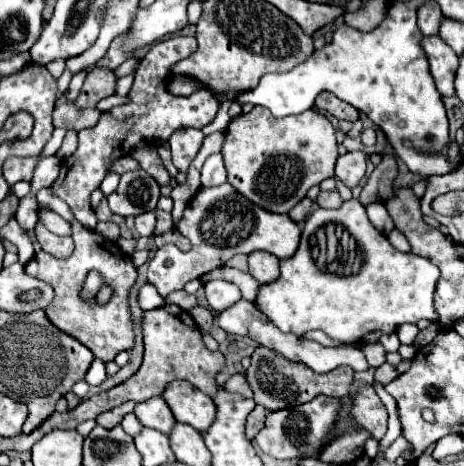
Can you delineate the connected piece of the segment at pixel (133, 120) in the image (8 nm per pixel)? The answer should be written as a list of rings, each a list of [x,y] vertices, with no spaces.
[[[169,37],[165,41],[157,41],[151,45],[143,61],[139,63],[135,71],[135,81],[129,91],[129,103],[123,103],[119,107],[113,107],[109,111],[103,111],[97,125],[91,129],[79,131],[79,147],[77,151],[67,157],[61,163],[59,179],[53,181],[51,191],[55,197],[67,201],[67,205],[77,205],[77,209],[83,209],[87,215],[95,215],[91,207],[91,193],[101,185],[105,179],[109,167],[123,157],[123,143],[127,141],[127,153],[131,153],[131,147],[139,145],[139,141],[167,141],[175,129],[187,129],[205,127],[219,109],[219,99],[215,99],[209,91],[195,91],[189,97],[177,97],[169,93],[167,83],[171,75],[171,67],[179,63],[181,59],[189,57],[197,49],[195,37]]]

